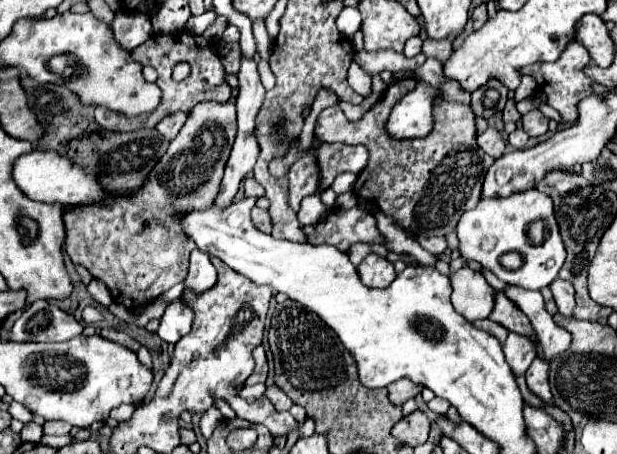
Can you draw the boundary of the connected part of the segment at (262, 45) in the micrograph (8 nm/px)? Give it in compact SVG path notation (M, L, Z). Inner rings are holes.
M255 19L253 21L253 35L255 35L255 41L257 41L257 53L259 53L259 57L263 61L269 61L269 57L271 57L271 39L267 35L263 19Z

